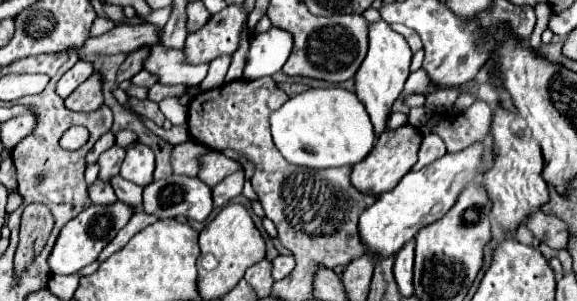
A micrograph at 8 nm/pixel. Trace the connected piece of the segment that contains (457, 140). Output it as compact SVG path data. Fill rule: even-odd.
M475 101L471 107L464 112L462 117L443 117L443 121L433 129L439 137L443 137L447 151L461 151L477 141L483 141L487 137L487 131L491 125L493 111L485 101Z

